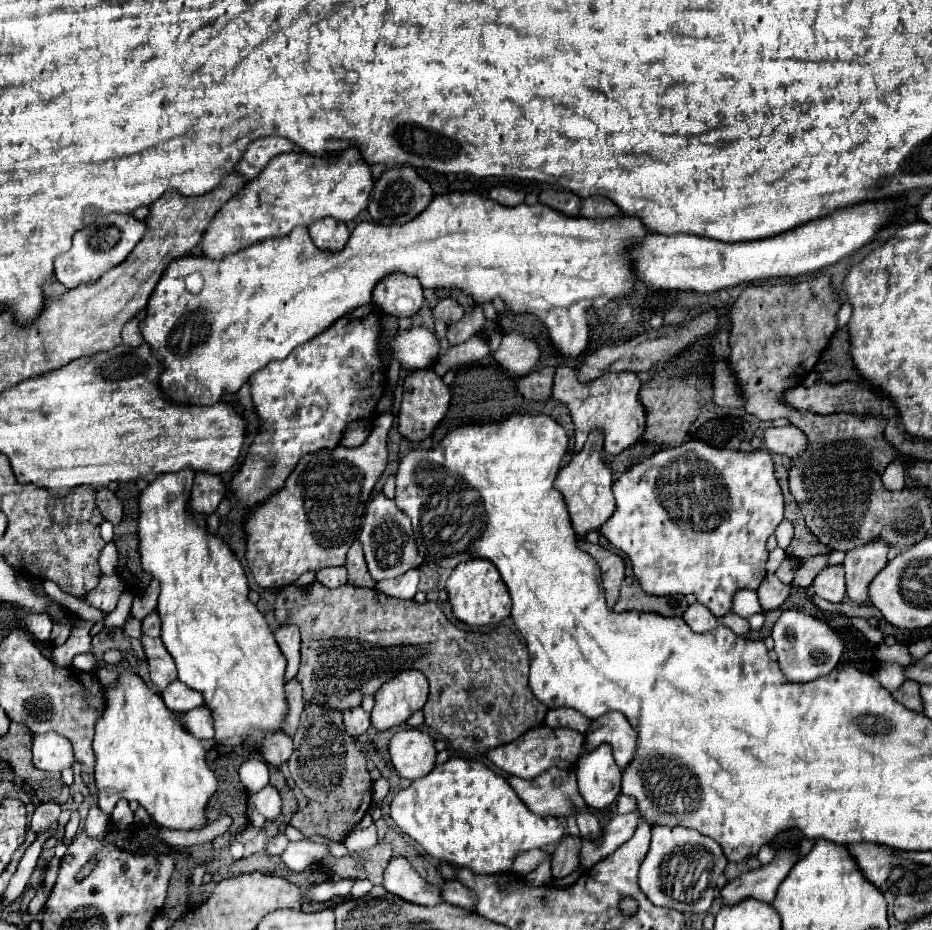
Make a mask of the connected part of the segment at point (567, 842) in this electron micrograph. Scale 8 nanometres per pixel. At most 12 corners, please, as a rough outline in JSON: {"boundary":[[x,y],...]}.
{"boundary":[[564,837],[552,853],[552,877],[578,869],[580,837]]}

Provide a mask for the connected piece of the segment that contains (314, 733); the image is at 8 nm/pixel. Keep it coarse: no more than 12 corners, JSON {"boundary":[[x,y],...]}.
{"boundary":[[340,723],[302,725],[288,767],[310,813],[340,841],[372,805],[364,753]]}

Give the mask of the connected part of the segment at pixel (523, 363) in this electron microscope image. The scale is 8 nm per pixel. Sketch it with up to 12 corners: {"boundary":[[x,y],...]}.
{"boundary":[[518,331],[502,337],[494,359],[504,369],[526,375],[540,351]]}

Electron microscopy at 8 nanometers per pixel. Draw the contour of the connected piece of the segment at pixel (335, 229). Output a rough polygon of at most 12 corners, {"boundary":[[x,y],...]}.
{"boundary":[[330,217],[308,227],[314,245],[344,249],[350,231]]}

